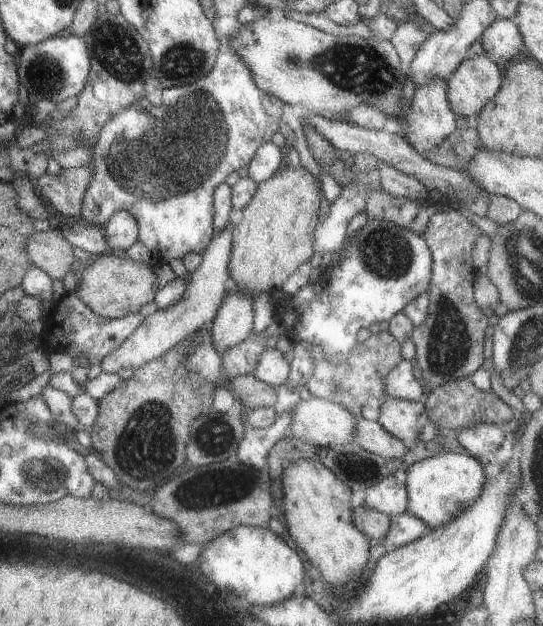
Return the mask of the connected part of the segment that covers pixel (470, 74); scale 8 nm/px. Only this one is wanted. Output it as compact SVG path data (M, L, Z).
M485 52L469 54L446 80L447 100L457 117L475 117L499 90L501 70Z

